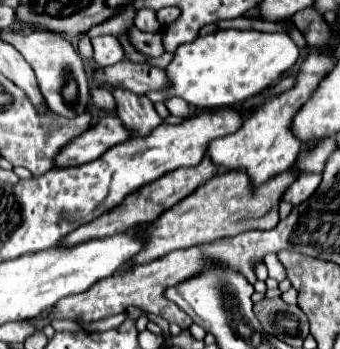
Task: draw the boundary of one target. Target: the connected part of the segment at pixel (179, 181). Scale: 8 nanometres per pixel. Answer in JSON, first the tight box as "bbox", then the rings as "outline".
{"bbox":[58,156,216,248],"outline":[[[204,156],[204,160],[198,166],[194,166],[194,168],[178,168],[174,172],[168,172],[166,176],[160,176],[158,180],[154,180],[154,184],[146,184],[146,188],[140,188],[138,192],[132,192],[130,196],[126,196],[126,200],[122,200],[122,204],[118,204],[118,208],[112,208],[110,212],[104,212],[102,216],[94,218],[90,224],[78,226],[58,246],[70,248],[70,244],[82,244],[82,240],[96,240],[98,236],[114,236],[114,232],[124,232],[128,228],[134,228],[136,224],[152,222],[164,210],[168,210],[170,206],[174,206],[178,200],[182,200],[188,194],[192,194],[200,184],[204,184],[206,180],[210,180],[214,174],[216,174],[216,166],[210,162],[208,156]]]}

